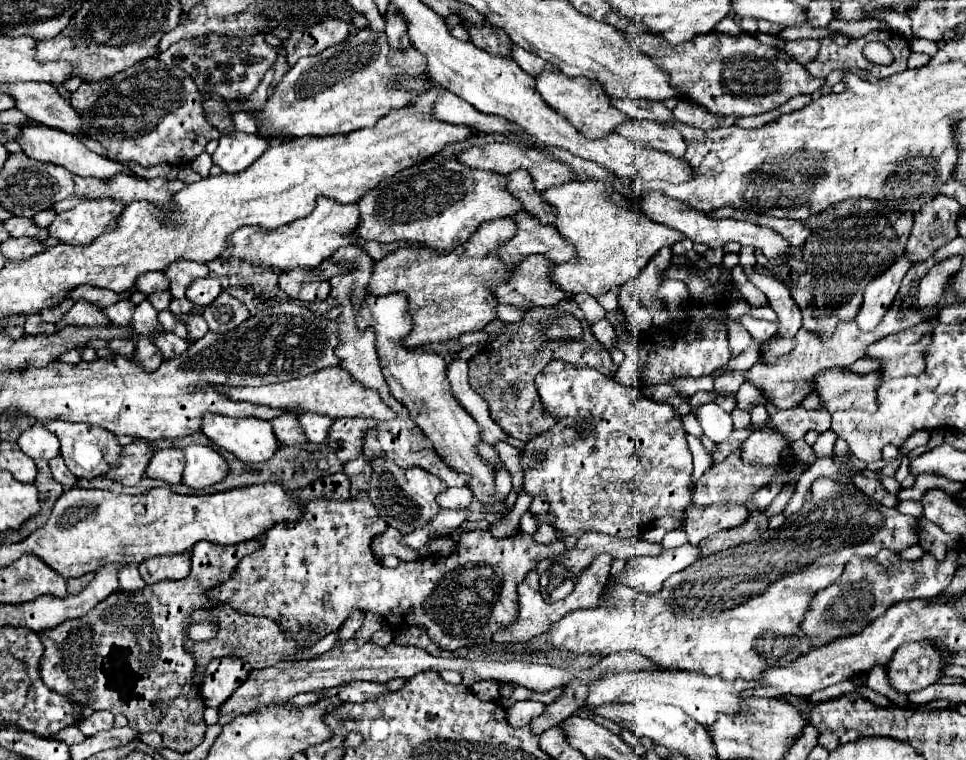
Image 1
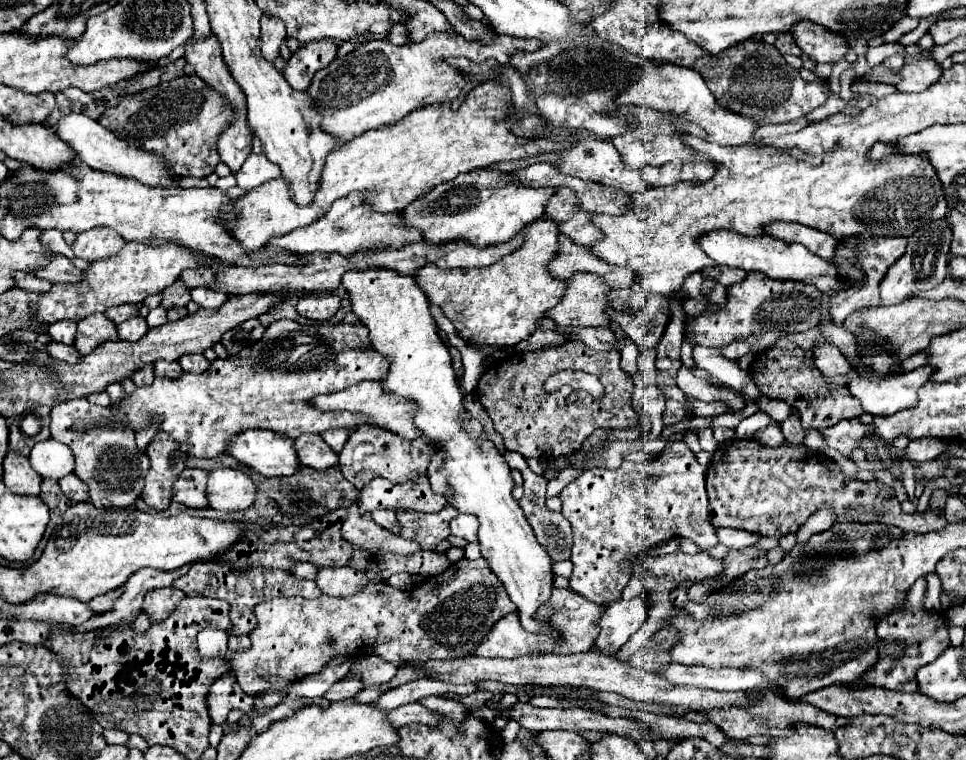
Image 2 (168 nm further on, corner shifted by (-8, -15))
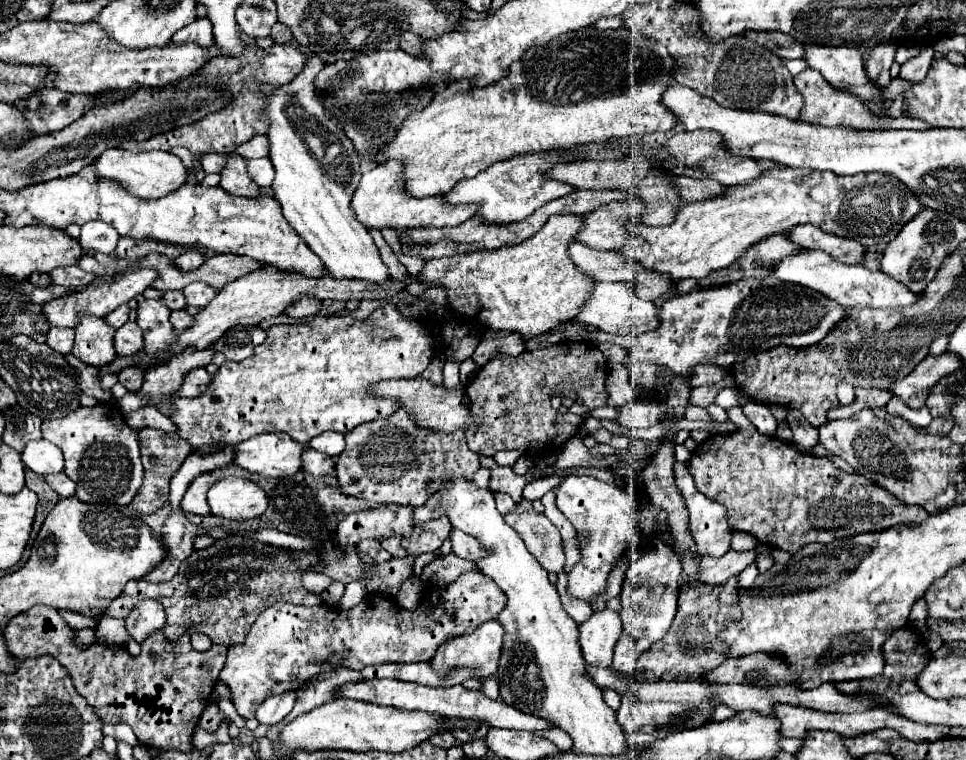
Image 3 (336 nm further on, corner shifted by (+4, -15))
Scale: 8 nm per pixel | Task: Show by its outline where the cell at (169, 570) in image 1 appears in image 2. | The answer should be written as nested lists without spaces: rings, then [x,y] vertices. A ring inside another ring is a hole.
[[[159,587],[149,591],[149,595],[145,595],[143,609],[147,611],[151,621],[161,621],[175,609],[175,603],[183,597],[185,593],[177,587]]]

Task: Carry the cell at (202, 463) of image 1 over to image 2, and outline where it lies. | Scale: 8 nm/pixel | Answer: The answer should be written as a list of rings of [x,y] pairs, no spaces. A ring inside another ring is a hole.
[[[213,469],[207,481],[209,507],[219,511],[247,509],[255,501],[253,481],[239,469]]]

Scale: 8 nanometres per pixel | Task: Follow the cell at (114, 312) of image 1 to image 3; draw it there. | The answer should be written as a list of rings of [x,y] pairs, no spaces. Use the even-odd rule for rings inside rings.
[[[127,321],[123,327],[115,333],[115,349],[117,355],[135,355],[143,349],[143,333],[137,323]]]

